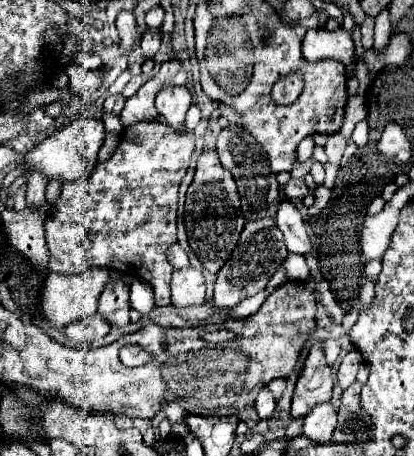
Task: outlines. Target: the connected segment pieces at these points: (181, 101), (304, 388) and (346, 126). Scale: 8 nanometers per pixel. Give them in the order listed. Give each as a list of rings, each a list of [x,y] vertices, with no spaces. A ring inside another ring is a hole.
[[[167,85],[157,93],[155,99],[155,107],[157,111],[165,117],[167,125],[175,131],[175,133],[185,133],[185,113],[191,105],[193,97],[191,91],[183,85],[183,87],[175,87],[175,85]]]
[[[315,343],[311,347],[305,367],[297,379],[295,393],[293,393],[293,405],[291,405],[293,419],[305,417],[315,405],[327,403],[331,399],[331,389],[333,389],[331,367],[325,363],[321,347],[323,343]]]
[[[355,95],[347,101],[347,107],[345,107],[345,121],[343,121],[343,127],[337,131],[343,139],[349,139],[351,137],[351,131],[357,124],[357,121],[365,119],[368,115],[367,101],[364,95]]]

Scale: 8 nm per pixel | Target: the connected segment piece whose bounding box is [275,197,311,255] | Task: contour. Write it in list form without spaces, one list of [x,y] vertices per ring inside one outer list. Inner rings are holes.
[[[281,197],[281,201],[279,201],[277,213],[275,213],[275,225],[285,235],[287,251],[305,255],[311,249],[311,243],[309,243],[303,219],[301,219],[301,213],[297,211],[297,207],[287,197]]]

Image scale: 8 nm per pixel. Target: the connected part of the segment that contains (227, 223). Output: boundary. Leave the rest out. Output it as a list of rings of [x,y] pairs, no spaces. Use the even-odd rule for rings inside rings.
[[[215,151],[201,153],[197,161],[195,179],[187,189],[185,201],[185,229],[189,235],[189,245],[209,273],[217,273],[221,265],[231,257],[239,235],[243,231],[243,213],[239,209],[239,193],[231,173],[227,173]]]

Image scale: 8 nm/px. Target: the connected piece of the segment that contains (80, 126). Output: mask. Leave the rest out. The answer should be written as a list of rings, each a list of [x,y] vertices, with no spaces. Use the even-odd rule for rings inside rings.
[[[81,117],[81,119],[75,119],[73,123],[65,125],[63,129],[55,131],[53,135],[49,135],[39,145],[25,151],[23,161],[27,165],[33,165],[49,181],[55,181],[55,179],[61,183],[79,181],[93,173],[93,169],[97,165],[97,153],[103,143],[103,135],[105,135],[105,127],[103,127],[101,119]]]

